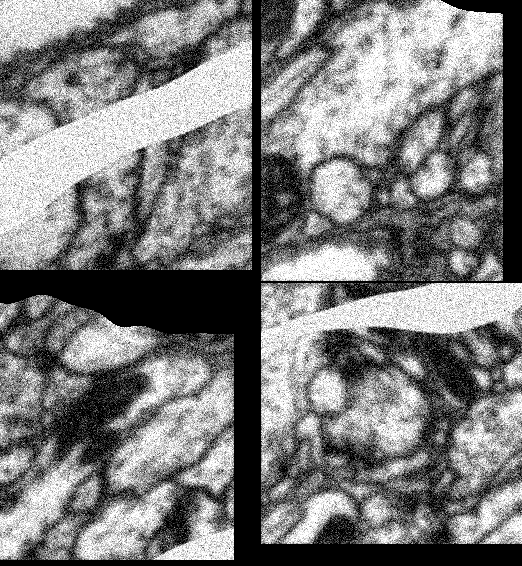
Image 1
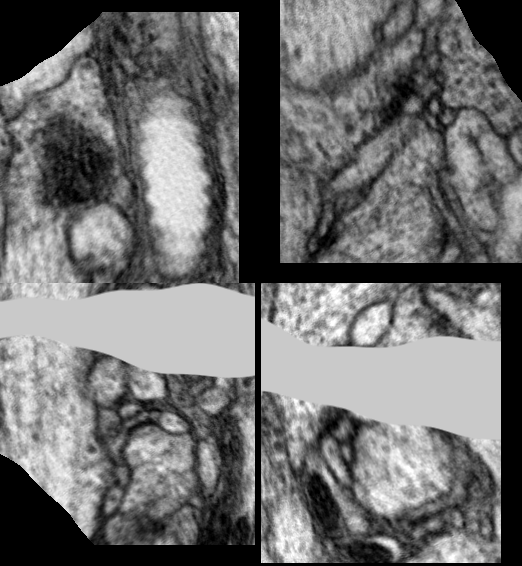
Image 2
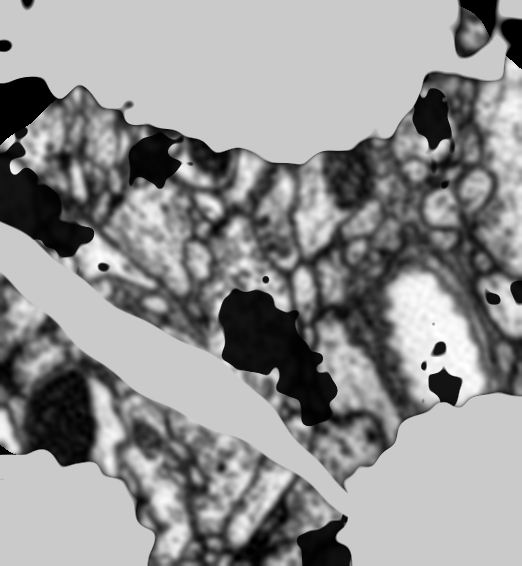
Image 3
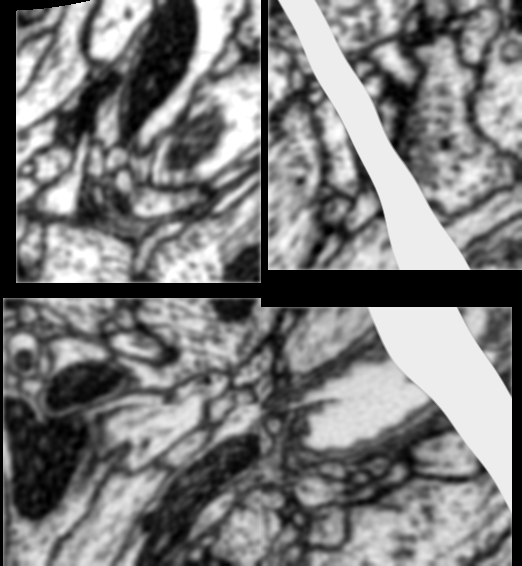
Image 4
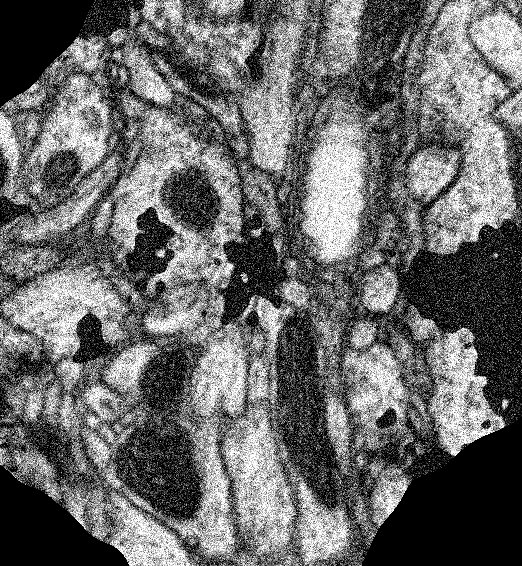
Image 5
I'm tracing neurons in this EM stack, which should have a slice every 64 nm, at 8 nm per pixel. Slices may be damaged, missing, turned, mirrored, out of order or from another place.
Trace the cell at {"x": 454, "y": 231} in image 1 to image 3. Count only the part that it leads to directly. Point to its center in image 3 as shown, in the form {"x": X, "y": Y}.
{"x": 366, "y": 220}

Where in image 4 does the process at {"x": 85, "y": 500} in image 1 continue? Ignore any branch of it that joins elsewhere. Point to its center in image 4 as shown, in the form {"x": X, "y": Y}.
{"x": 178, "y": 455}

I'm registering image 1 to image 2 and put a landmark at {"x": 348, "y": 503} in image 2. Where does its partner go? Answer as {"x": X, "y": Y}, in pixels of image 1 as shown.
{"x": 398, "y": 360}

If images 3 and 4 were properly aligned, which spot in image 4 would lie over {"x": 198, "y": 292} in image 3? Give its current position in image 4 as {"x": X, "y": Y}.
{"x": 151, "y": 256}

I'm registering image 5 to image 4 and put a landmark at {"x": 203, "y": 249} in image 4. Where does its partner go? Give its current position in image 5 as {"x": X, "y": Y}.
{"x": 142, "y": 200}

